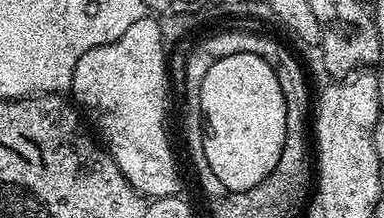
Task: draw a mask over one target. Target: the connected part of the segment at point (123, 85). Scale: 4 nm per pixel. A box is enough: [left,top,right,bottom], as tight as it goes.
[71,16,182,200]

